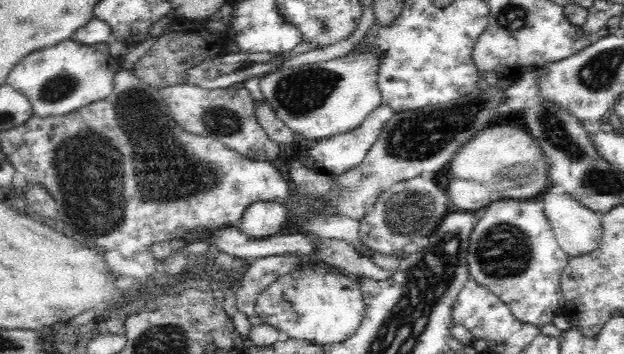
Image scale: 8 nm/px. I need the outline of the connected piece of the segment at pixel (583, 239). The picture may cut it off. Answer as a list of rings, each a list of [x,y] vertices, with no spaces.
[[[546,192],[544,212],[557,241],[570,257],[589,254],[600,248],[601,215],[572,200],[568,194]]]

